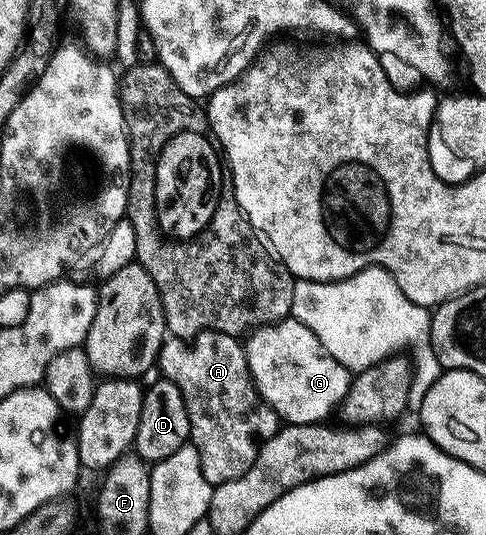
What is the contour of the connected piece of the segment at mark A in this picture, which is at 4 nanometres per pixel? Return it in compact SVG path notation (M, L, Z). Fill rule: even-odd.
M209 331L189 339L167 336L156 358L156 369L180 387L190 420L189 444L198 448L204 479L213 486L240 479L252 467L263 443L280 428L278 414L260 400L254 388L243 342L229 333Z

